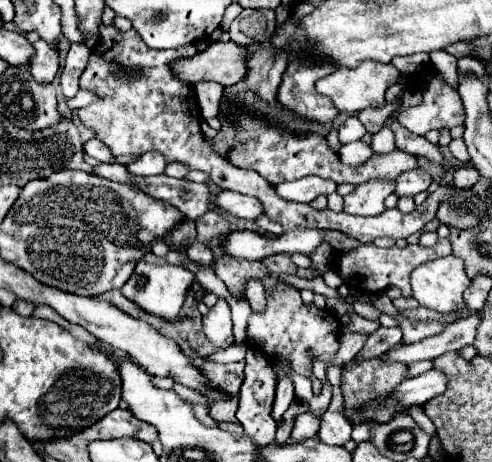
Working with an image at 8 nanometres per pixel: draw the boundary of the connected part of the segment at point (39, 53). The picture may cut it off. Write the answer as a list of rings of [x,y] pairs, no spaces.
[[[39,39],[33,47],[35,47],[35,55],[29,63],[31,75],[41,83],[51,83],[59,73],[59,49],[51,47],[43,39]]]

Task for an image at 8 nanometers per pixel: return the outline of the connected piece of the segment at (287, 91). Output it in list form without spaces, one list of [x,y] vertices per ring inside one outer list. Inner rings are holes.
[[[289,63],[279,85],[279,105],[305,121],[315,121],[323,125],[331,123],[339,111],[327,97],[315,91],[315,81],[335,69],[337,67],[333,63],[317,63],[311,67],[301,63]]]

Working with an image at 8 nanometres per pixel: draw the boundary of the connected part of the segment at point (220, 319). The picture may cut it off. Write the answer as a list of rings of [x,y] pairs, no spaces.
[[[217,299],[215,307],[211,307],[209,315],[203,317],[203,331],[213,341],[215,347],[229,347],[233,345],[233,333],[231,333],[231,309],[225,299]]]

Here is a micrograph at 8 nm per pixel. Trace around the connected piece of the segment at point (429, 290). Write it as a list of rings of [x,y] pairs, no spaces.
[[[457,255],[427,261],[411,273],[413,297],[419,301],[419,305],[439,313],[465,307],[463,291],[469,287],[469,283],[471,279],[465,273],[465,263]]]

